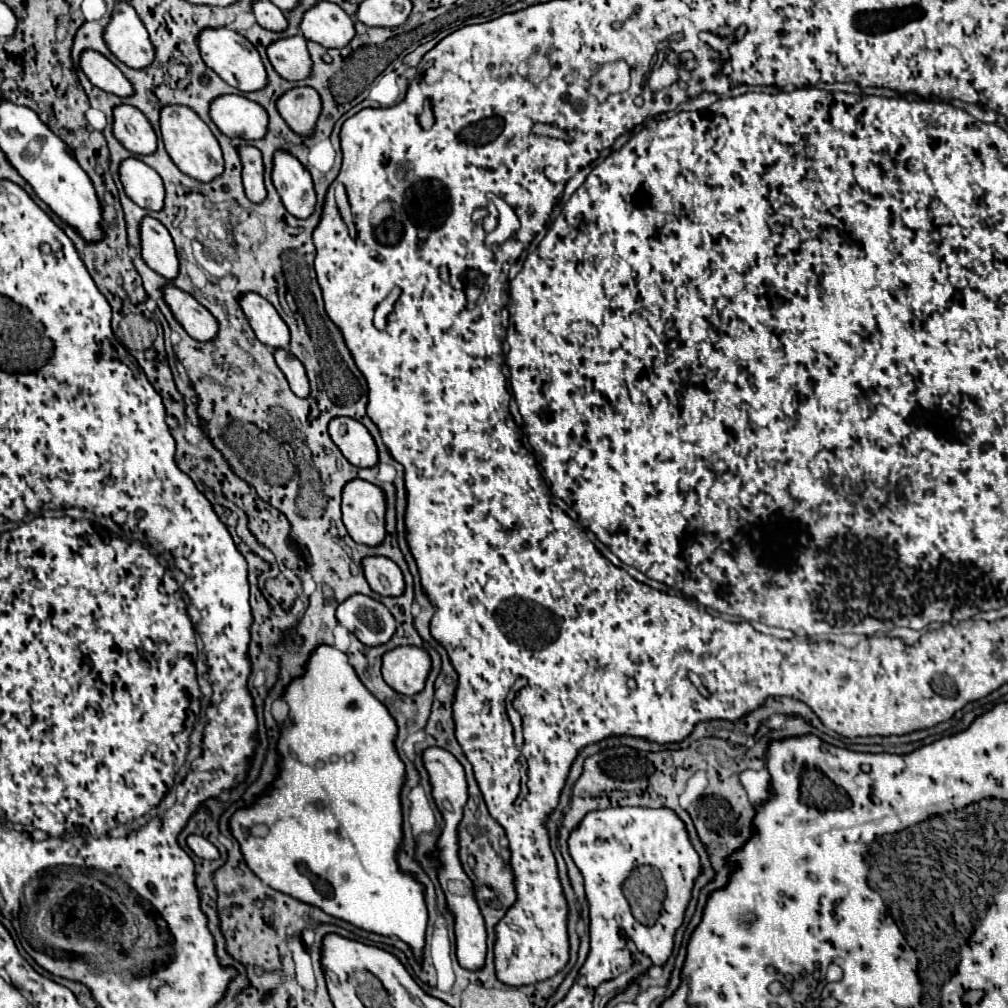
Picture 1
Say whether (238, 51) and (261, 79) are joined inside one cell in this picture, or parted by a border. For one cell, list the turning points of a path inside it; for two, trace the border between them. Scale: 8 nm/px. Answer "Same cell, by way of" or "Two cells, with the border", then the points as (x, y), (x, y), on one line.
Same cell, by way of (245, 71)

